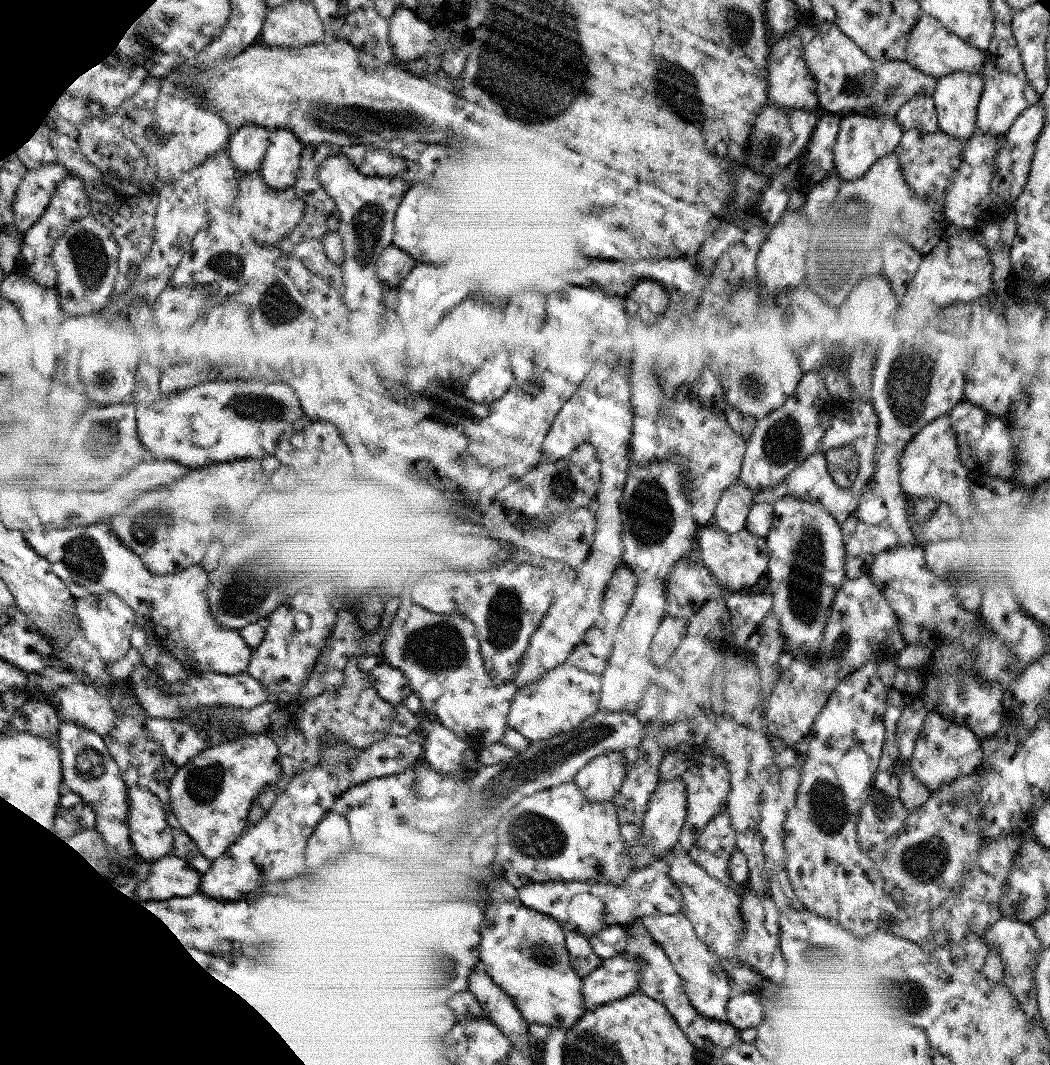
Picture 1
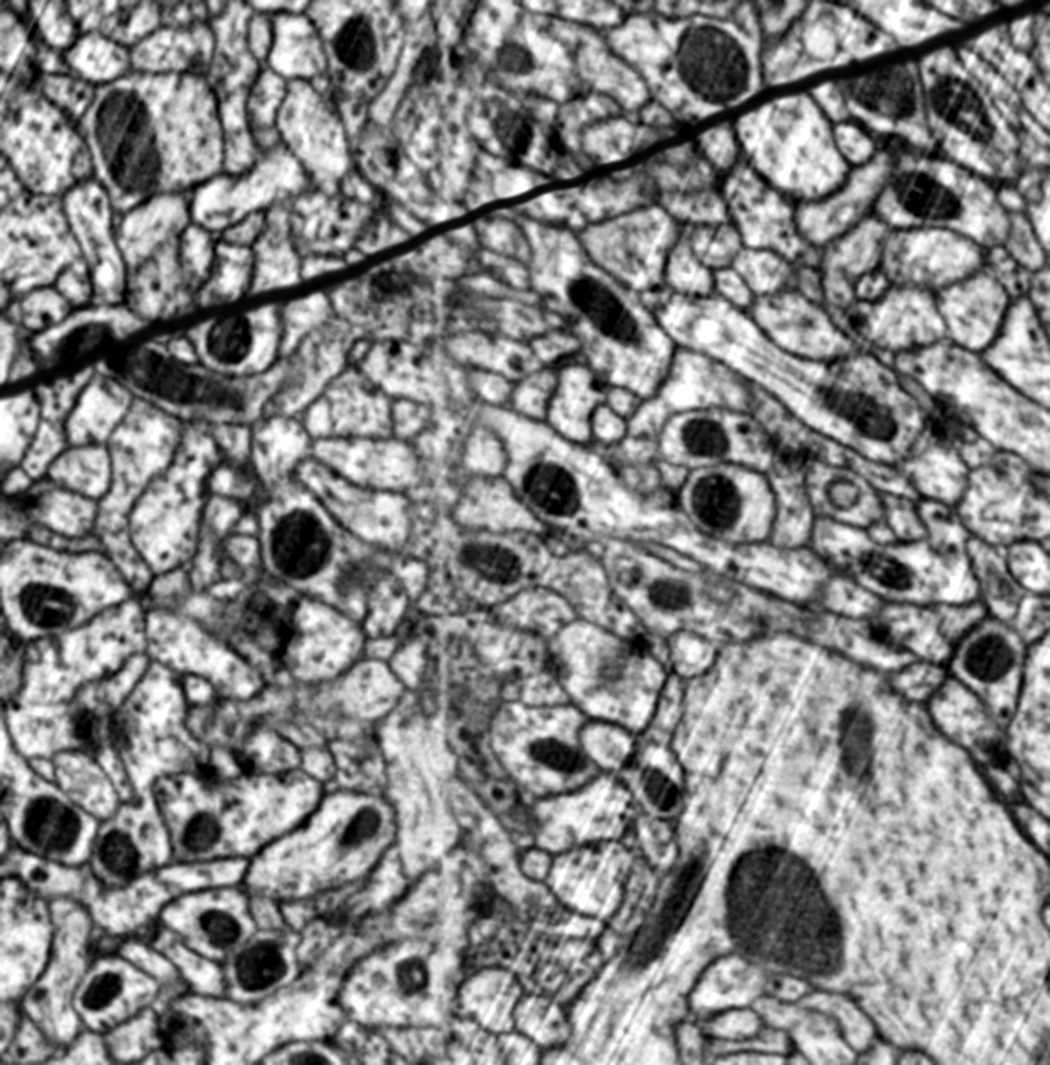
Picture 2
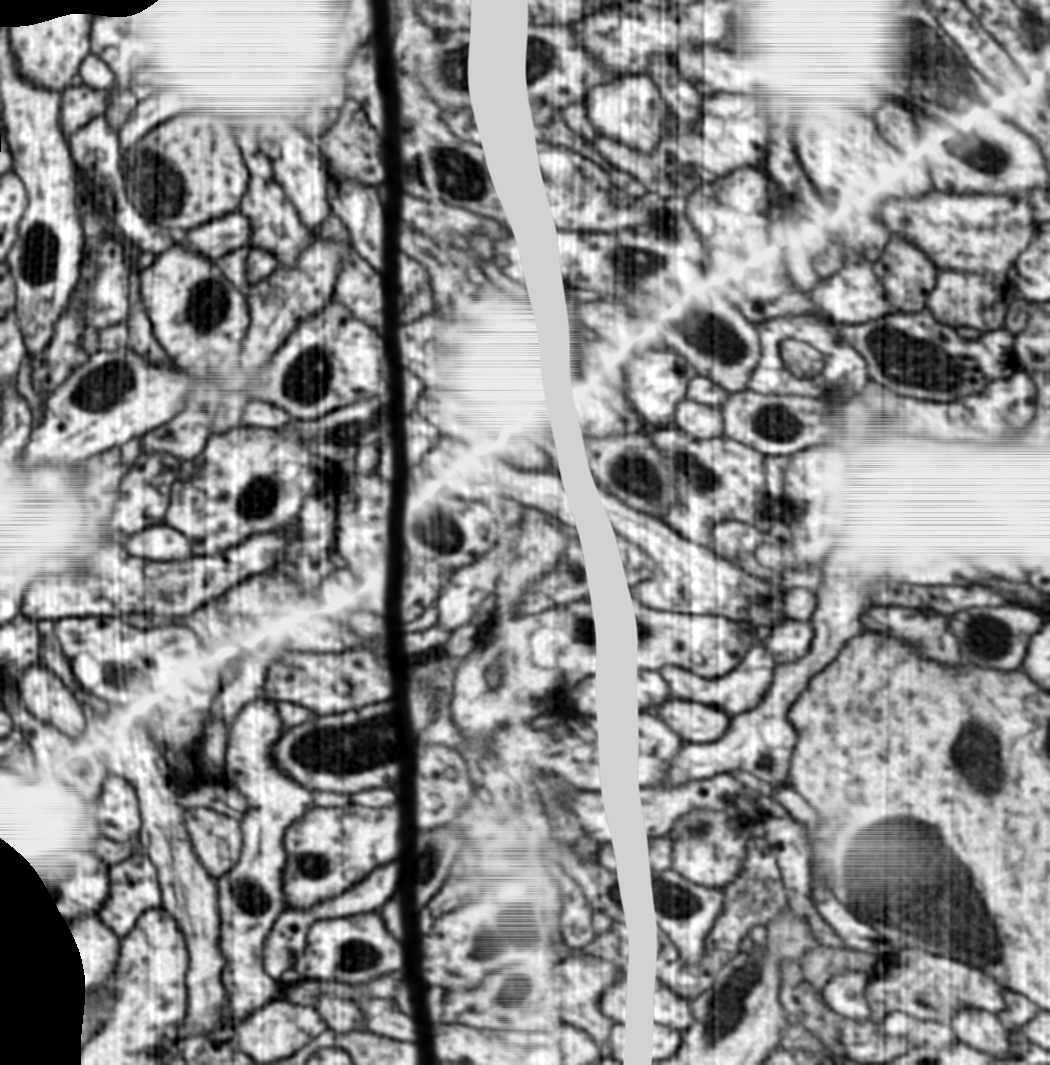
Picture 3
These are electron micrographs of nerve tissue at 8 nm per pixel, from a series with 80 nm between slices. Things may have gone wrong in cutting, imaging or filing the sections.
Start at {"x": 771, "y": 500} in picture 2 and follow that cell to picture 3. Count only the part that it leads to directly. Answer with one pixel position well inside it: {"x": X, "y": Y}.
{"x": 820, "y": 488}

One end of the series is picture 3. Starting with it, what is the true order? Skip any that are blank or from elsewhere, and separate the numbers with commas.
3, 1, 2

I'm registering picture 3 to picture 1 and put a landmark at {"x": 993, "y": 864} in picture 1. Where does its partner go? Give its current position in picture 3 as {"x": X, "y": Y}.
{"x": 574, "y": 1}

